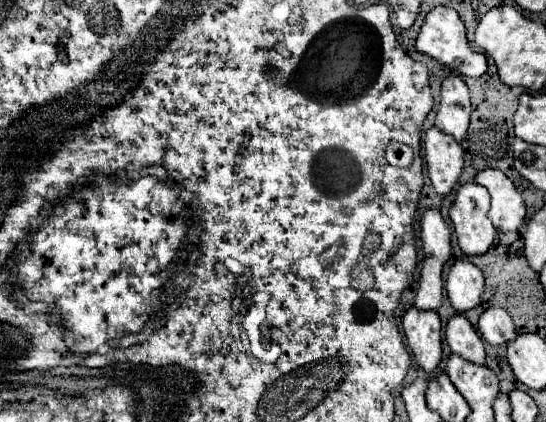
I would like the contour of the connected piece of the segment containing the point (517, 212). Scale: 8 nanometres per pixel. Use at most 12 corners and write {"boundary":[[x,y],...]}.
{"boundary":[[495,168],[475,174],[491,194],[489,218],[515,232],[525,204],[513,182]]}

